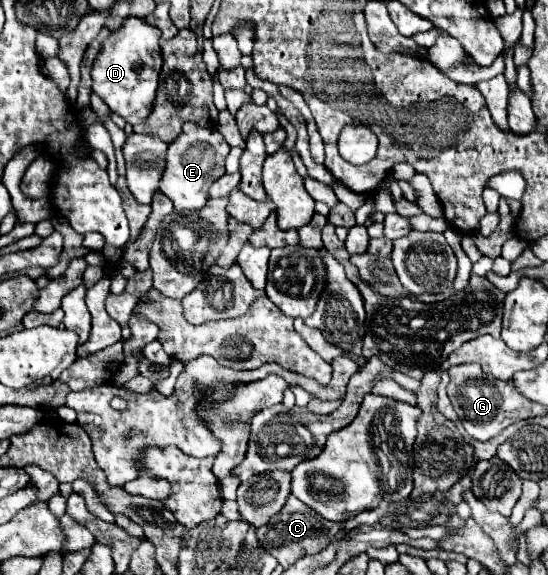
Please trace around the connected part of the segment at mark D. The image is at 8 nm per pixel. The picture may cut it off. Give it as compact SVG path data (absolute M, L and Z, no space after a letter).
M125 18L121 28L111 32L111 36L103 42L101 52L93 62L93 92L109 106L111 112L117 112L129 124L145 122L147 114L151 112L151 102L155 98L161 70L159 38L159 30L155 30L155 26L147 24L145 20Z

